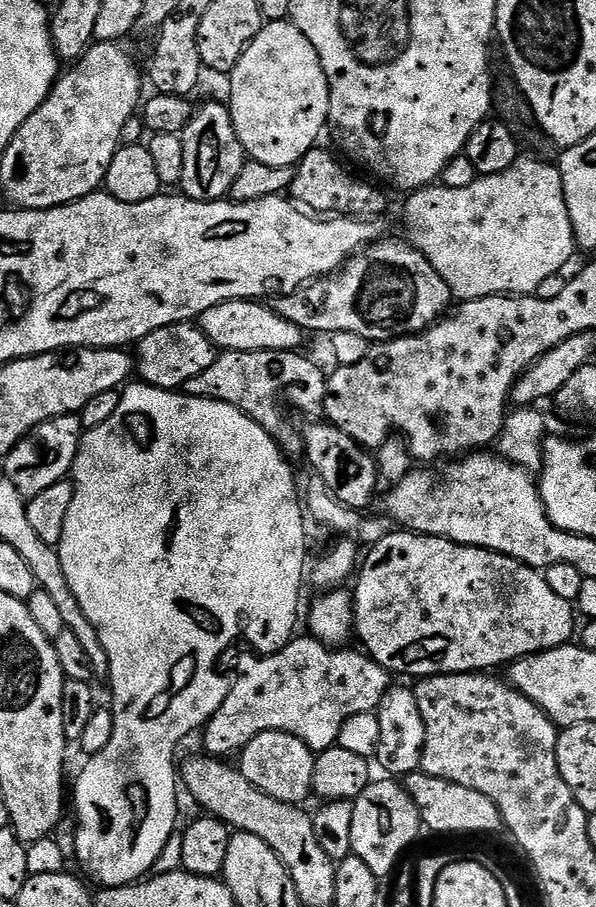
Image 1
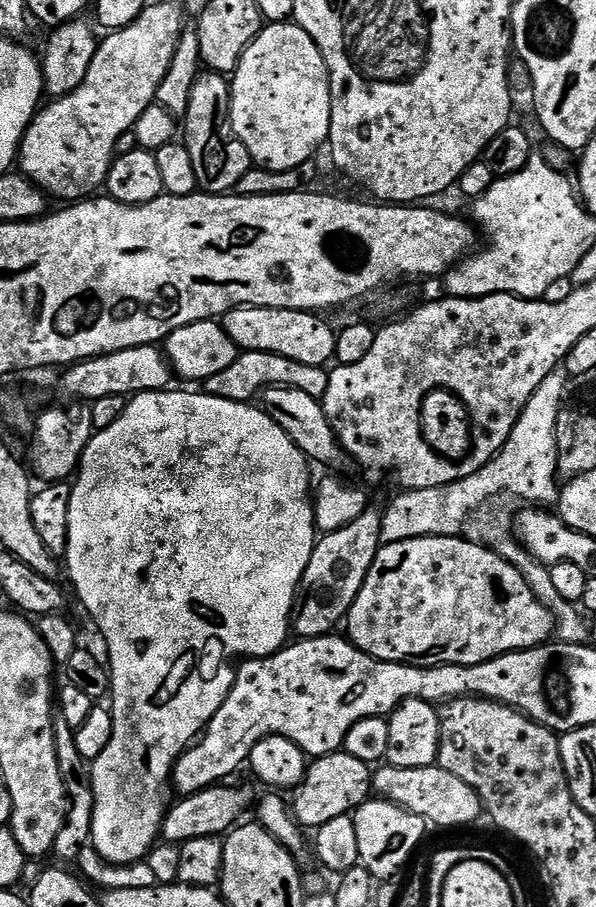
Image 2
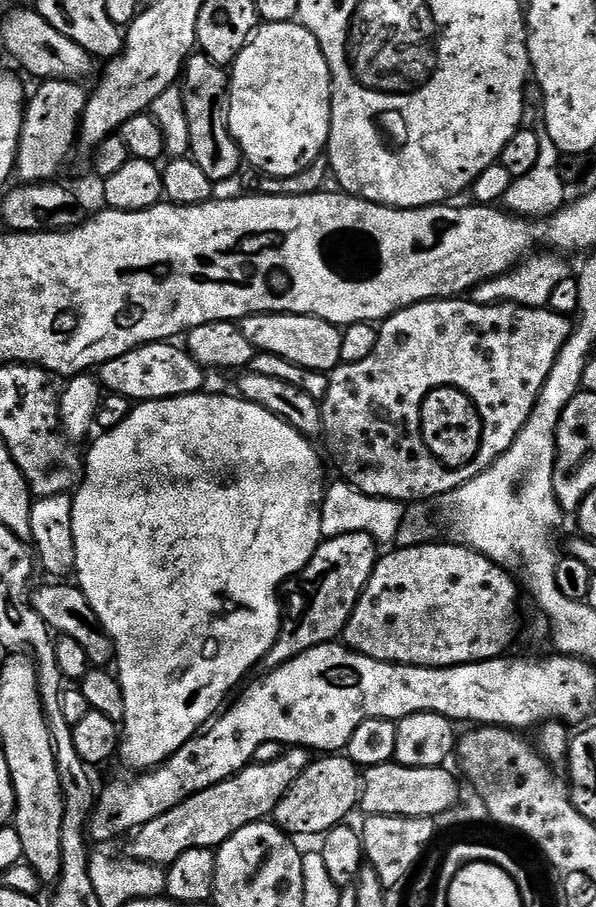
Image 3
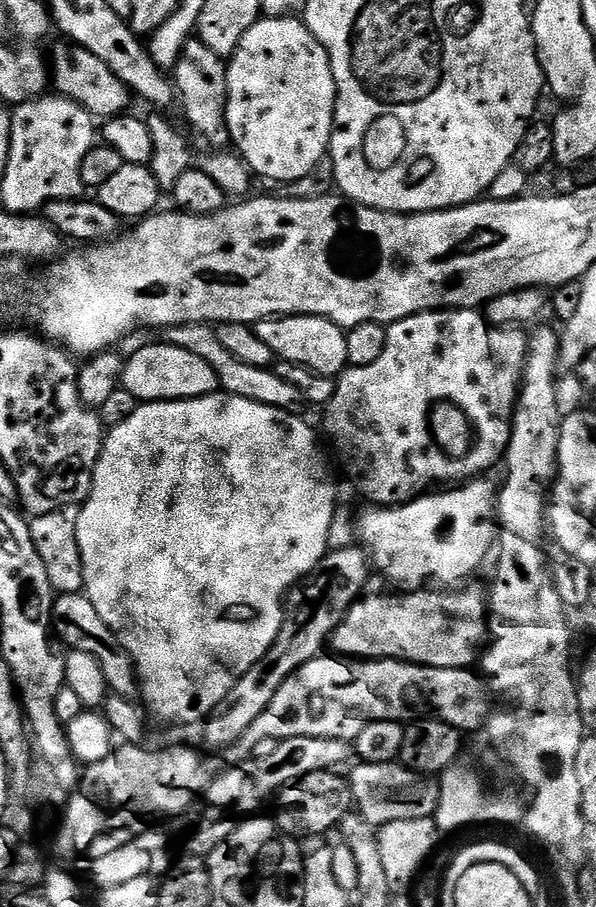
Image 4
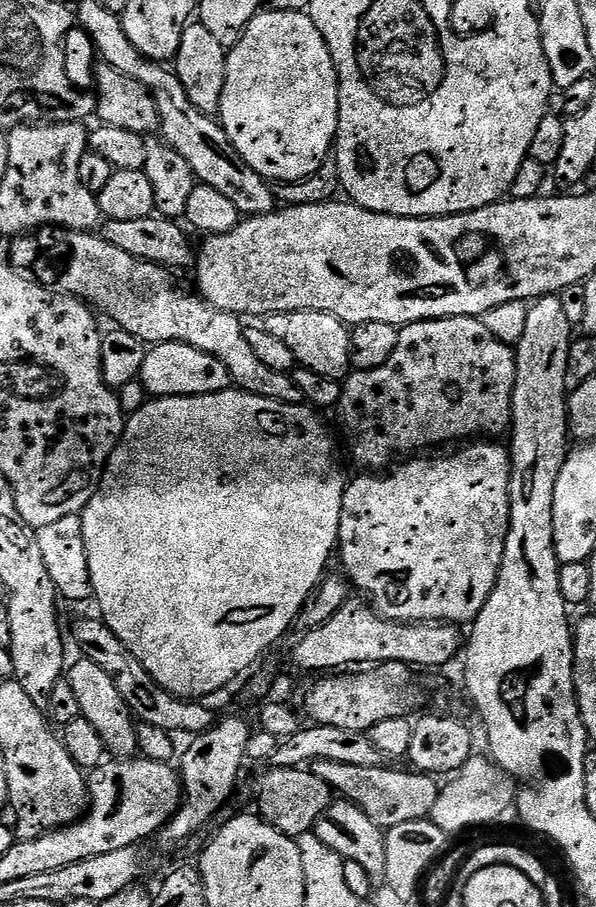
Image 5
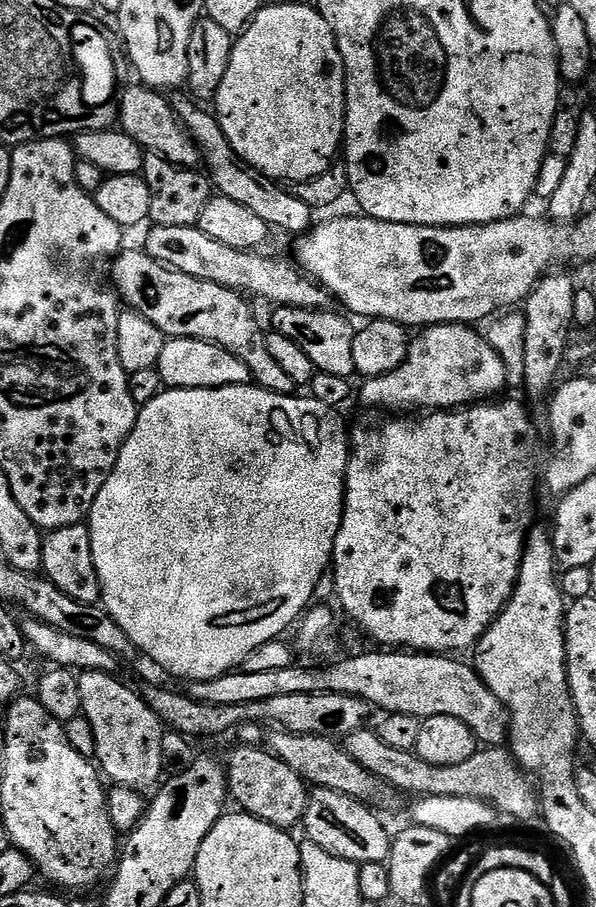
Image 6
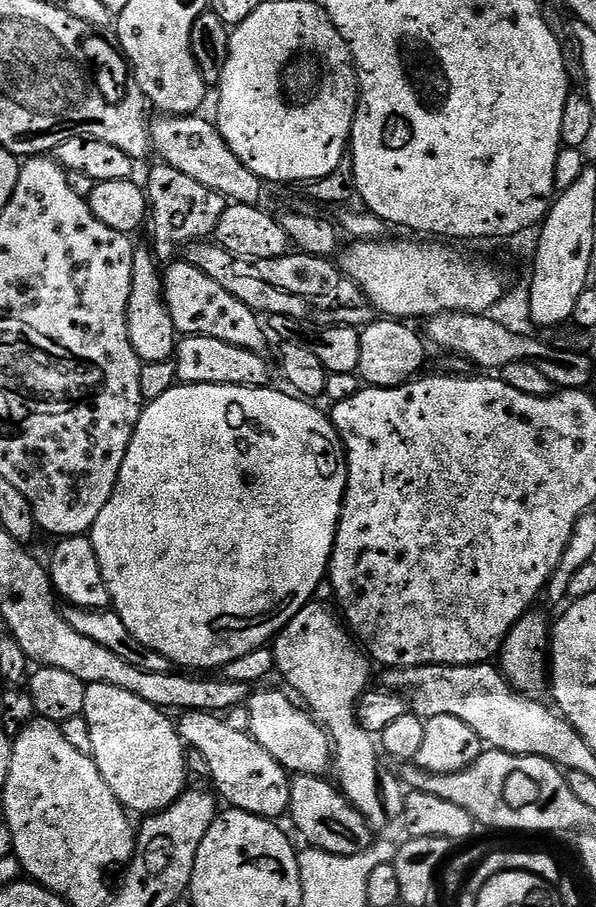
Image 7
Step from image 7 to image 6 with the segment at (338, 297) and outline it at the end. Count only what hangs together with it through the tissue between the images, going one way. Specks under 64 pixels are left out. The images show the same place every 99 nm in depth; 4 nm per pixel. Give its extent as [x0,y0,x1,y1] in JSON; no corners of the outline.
[142,226,325,310]

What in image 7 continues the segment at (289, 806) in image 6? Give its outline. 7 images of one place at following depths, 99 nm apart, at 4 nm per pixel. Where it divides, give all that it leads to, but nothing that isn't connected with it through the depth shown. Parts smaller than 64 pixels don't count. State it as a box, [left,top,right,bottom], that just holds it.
[178,712,292,822]

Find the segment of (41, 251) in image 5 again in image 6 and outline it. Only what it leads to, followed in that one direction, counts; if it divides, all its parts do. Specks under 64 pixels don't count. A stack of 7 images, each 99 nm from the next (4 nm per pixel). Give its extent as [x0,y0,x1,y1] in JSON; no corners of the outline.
[111,250,297,396]

